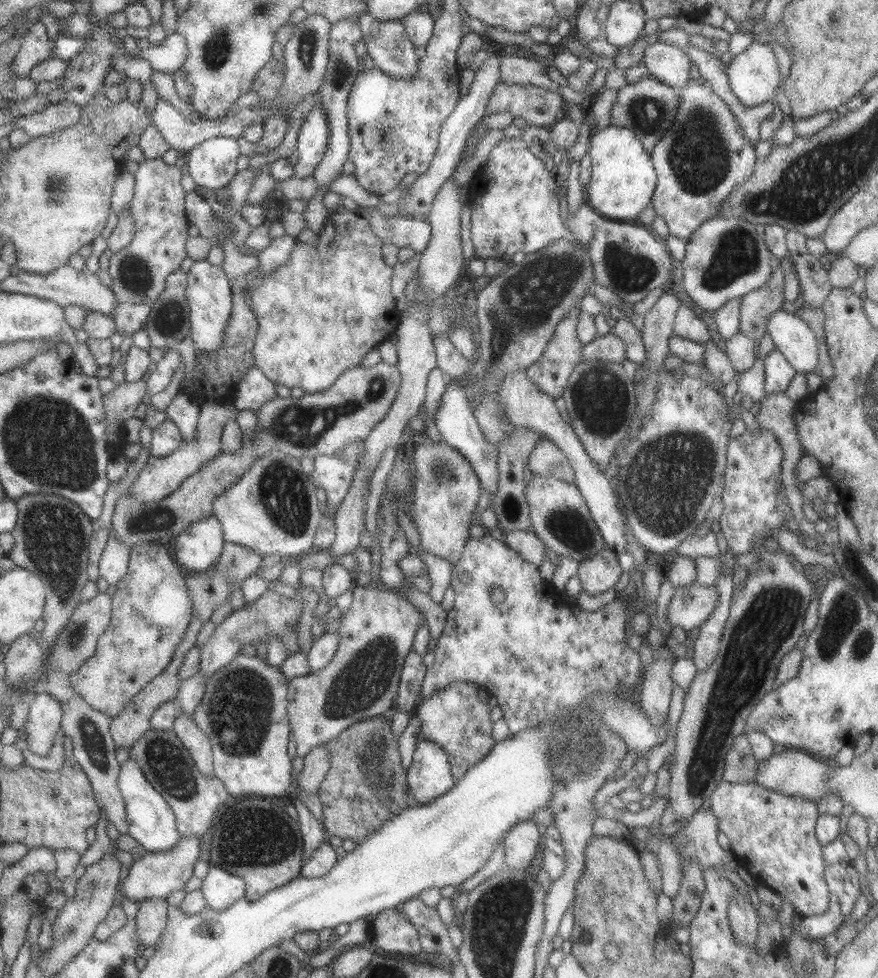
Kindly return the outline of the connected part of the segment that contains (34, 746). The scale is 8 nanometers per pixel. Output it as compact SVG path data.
M37 693L26 726L30 750L36 755L47 757L60 734L65 720L63 704L52 694Z

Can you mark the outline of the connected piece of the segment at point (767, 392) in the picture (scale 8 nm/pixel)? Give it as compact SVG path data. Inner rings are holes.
M776 349L762 358L765 364L764 397L785 392L796 370Z

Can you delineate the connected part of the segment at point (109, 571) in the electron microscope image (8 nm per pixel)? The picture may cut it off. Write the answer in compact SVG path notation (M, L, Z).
M112 536L101 560L101 577L108 584L118 586L129 574L132 554L132 547L122 544L122 540Z

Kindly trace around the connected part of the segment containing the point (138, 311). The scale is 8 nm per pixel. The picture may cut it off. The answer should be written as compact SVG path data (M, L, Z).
M162 158L146 159L137 171L137 193L130 205L136 221L136 236L130 246L112 256L109 268L115 280L113 289L119 298L114 318L117 329L126 338L148 322L154 305L168 286L169 276L181 271L182 262L189 257L188 226L192 222L187 212L184 178L182 167L168 165Z

